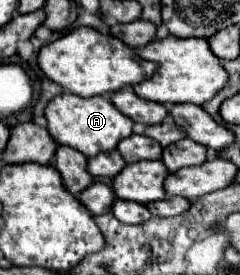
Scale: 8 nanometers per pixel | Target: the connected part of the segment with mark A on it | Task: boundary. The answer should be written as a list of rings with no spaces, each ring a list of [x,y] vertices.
[[[61,93],[47,105],[45,117],[47,117],[47,129],[51,137],[57,139],[59,145],[79,149],[87,157],[93,157],[103,151],[113,151],[117,149],[121,139],[133,135],[133,121],[105,97],[81,99],[73,93]]]

